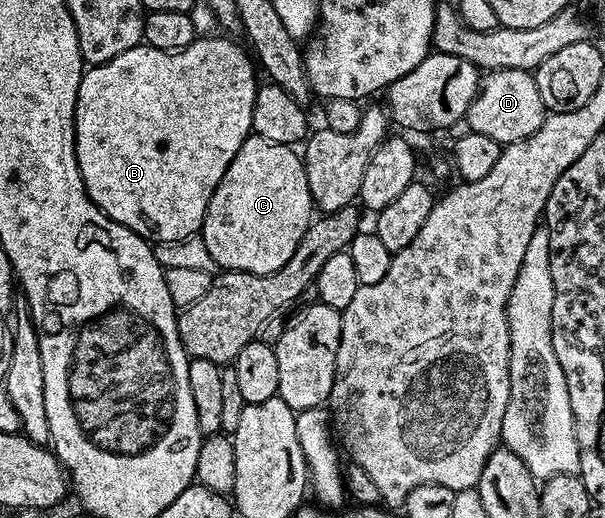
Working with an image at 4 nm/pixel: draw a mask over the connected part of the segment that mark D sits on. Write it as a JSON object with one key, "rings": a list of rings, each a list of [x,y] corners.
{"rings":[[[499,69],[490,71],[481,80],[477,96],[471,101],[469,112],[464,117],[468,130],[484,133],[502,145],[514,143],[523,137],[531,137],[546,117],[543,97],[539,97],[539,85],[534,72],[523,69]]]}

